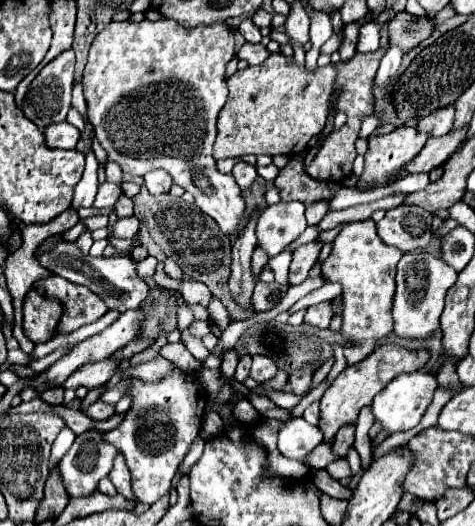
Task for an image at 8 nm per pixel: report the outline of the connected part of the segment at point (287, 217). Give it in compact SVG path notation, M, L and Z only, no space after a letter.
M302 201L278 203L268 207L256 225L256 247L264 249L268 257L276 257L286 245L290 245L306 229Z

